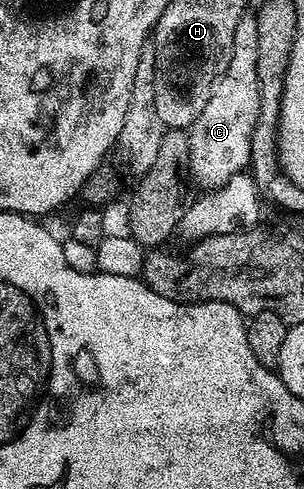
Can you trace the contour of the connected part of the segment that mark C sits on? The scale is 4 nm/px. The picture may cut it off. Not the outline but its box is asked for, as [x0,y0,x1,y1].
[187,16,259,192]

